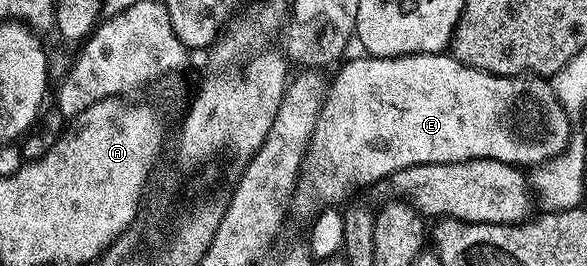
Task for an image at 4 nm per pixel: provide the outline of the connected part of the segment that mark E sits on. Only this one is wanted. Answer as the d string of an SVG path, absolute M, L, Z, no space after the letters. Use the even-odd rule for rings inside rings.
M448 52L444 53L412 53L410 57L371 57L360 55L354 61L346 60L340 66L341 70L333 77L333 82L328 82L323 93L319 119L315 119L315 131L311 131L309 146L301 160L301 171L297 175L295 184L295 203L305 213L316 214L326 207L337 207L340 201L345 201L353 193L353 188L361 189L364 185L373 185L376 181L384 182L395 171L403 167L415 167L423 163L459 163L471 159L495 159L508 165L518 167L536 167L542 161L562 153L571 140L569 134L570 114L566 113L561 105L561 100L553 93L552 84L545 79L534 79L532 76L500 77L482 69L472 69Z

